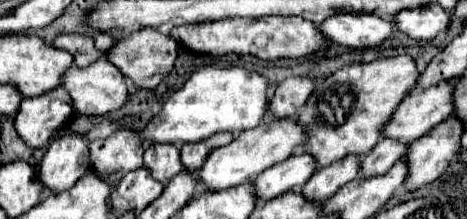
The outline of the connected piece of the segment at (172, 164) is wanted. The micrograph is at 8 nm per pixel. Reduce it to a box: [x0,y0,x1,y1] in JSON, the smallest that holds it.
[144,143,184,183]

